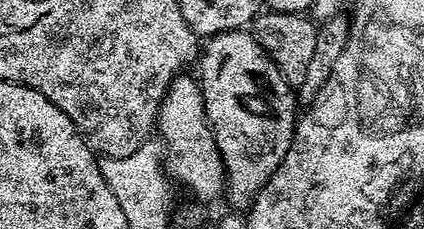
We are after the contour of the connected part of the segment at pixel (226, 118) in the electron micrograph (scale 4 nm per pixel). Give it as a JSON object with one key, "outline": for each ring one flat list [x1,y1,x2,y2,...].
{"outline":[[248,29,228,30,222,34,214,34,204,43,199,54,201,74,199,85,205,115,209,127,213,130,215,144,221,153,225,165,225,193,224,201,229,201,234,211,245,212,253,205,255,196,265,187,267,180,287,156,287,148,291,148,293,131,297,128,299,117,299,99,294,87,279,72,271,56,259,44,259,40]]}

